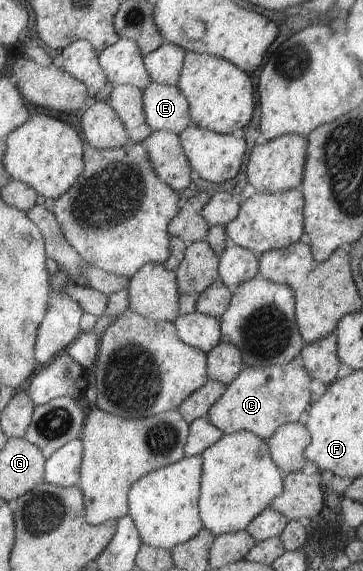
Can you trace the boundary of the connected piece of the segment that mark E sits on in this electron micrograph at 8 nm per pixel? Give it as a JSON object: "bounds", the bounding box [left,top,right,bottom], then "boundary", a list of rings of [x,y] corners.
{"bounds":[142,83,191,135],"boundary":[[[149,83],[142,90],[142,109],[152,131],[171,131],[178,135],[191,125],[188,102],[175,85]]]}

